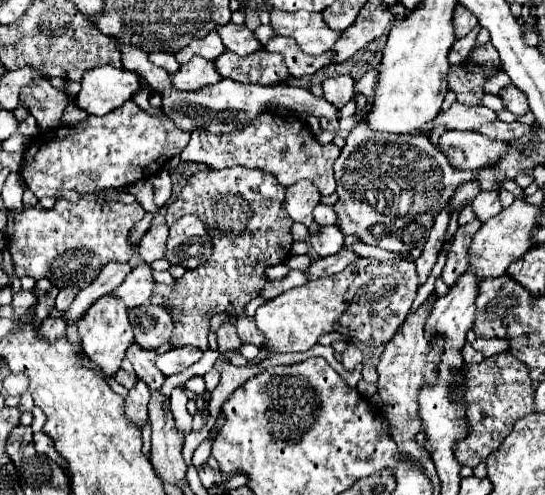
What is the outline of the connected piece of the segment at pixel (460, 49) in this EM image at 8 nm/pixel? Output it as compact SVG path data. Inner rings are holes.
M475 26L467 36L455 40L455 44L453 44L451 50L449 50L449 62L451 62L451 64L459 64L459 60L467 58L467 52L473 48L479 30L481 30L481 26Z

